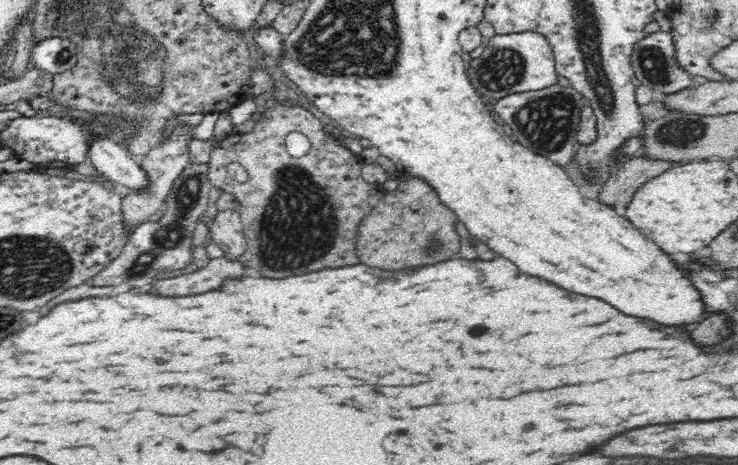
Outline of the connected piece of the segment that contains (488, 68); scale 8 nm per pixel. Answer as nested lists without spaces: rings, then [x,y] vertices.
[[[513,32],[498,34],[488,39],[488,45],[480,56],[465,62],[465,73],[482,98],[501,99],[508,94],[542,90],[556,85],[555,62],[553,50],[545,36],[539,32]]]

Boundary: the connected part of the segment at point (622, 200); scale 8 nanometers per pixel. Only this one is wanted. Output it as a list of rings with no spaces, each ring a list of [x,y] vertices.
[[[641,155],[634,156],[626,160],[620,169],[601,184],[597,200],[612,208],[627,208],[642,185],[674,166],[674,162],[648,160]]]

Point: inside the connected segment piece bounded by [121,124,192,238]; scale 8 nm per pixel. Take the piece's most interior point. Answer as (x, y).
(162, 166)

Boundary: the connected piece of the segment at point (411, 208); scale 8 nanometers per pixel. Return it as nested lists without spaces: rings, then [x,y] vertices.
[[[408,177],[408,182],[400,182],[399,187],[392,193],[386,192],[378,200],[379,203],[371,209],[369,214],[360,222],[361,230],[358,232],[356,254],[360,262],[376,268],[406,268],[416,264],[432,264],[448,258],[448,254],[460,250],[460,237],[454,231],[457,216],[446,208],[439,200],[438,195],[430,188],[426,181],[417,177]]]

